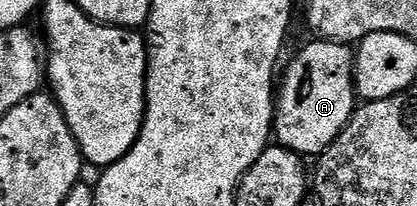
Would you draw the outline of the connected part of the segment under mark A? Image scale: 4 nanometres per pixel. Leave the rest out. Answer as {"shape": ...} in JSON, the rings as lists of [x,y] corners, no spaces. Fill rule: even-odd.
{"shape":[[[314,38],[313,43],[309,43],[293,60],[289,63],[289,68],[285,71],[285,76],[280,76],[279,79],[279,94],[275,99],[275,139],[278,144],[282,147],[286,147],[288,151],[293,151],[297,155],[302,157],[308,157],[308,155],[313,155],[312,157],[320,157],[323,152],[329,148],[334,141],[339,137],[339,133],[343,133],[343,129],[351,121],[354,111],[357,110],[359,106],[359,100],[357,98],[357,89],[353,86],[353,60],[355,58],[355,51],[352,46],[346,45],[344,43],[332,43],[330,39],[319,39]]]}

